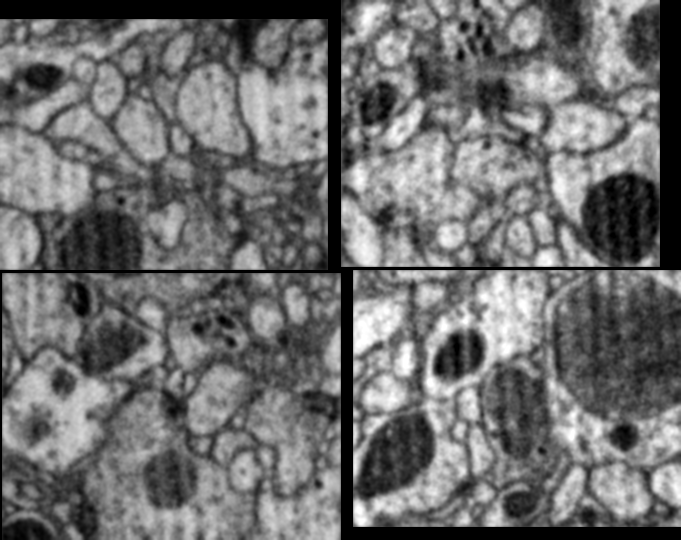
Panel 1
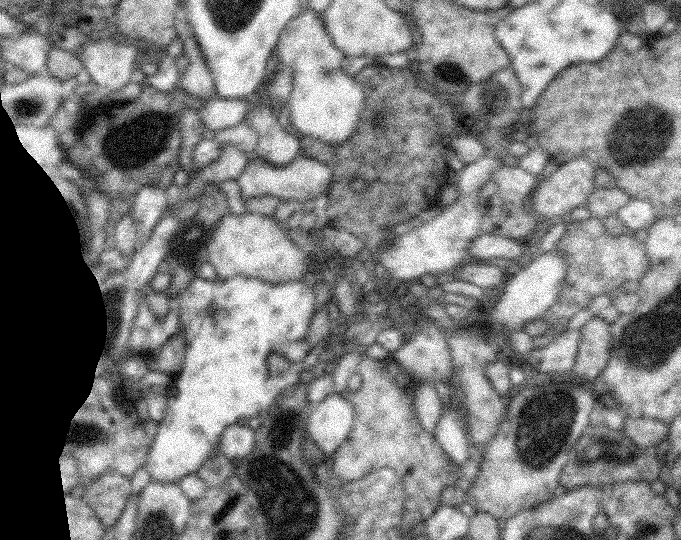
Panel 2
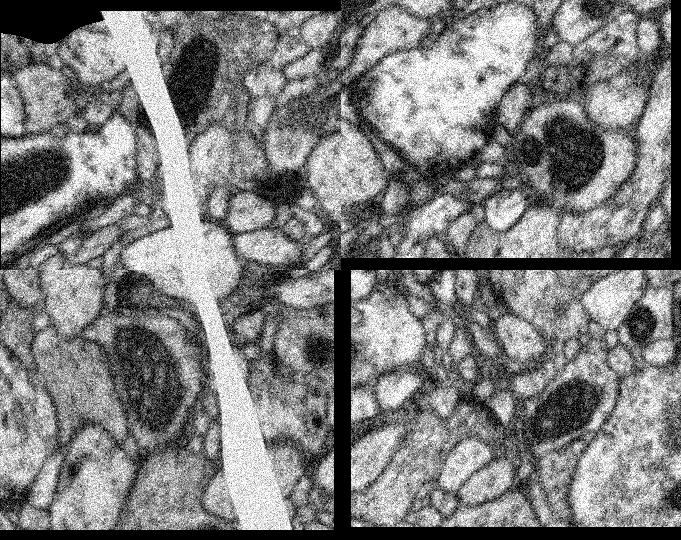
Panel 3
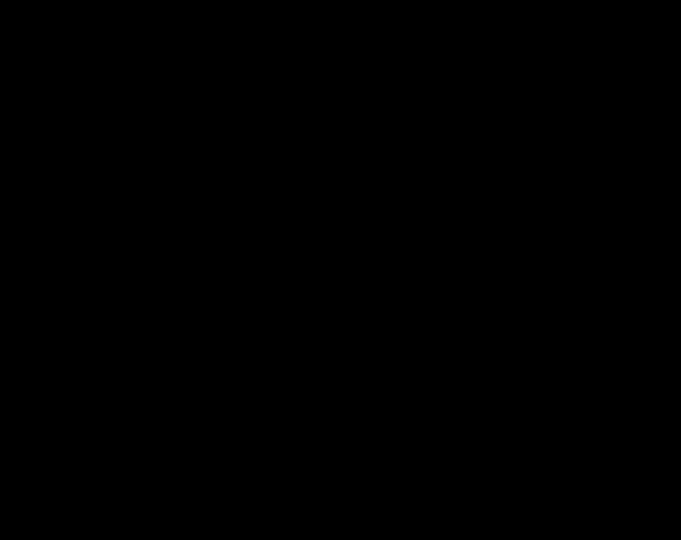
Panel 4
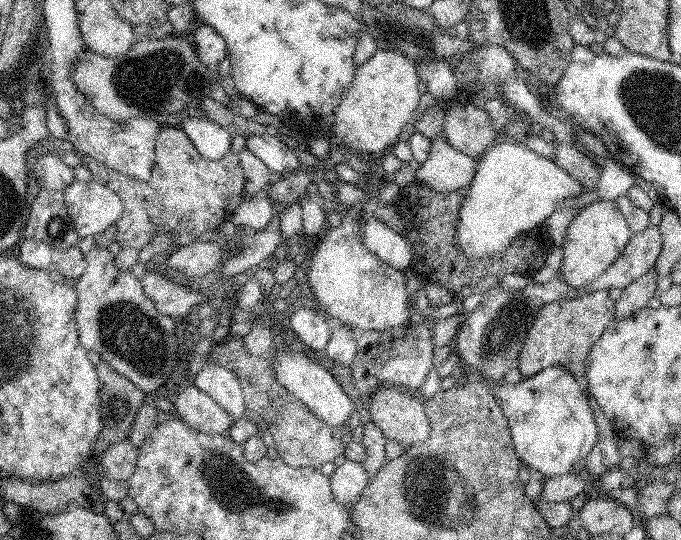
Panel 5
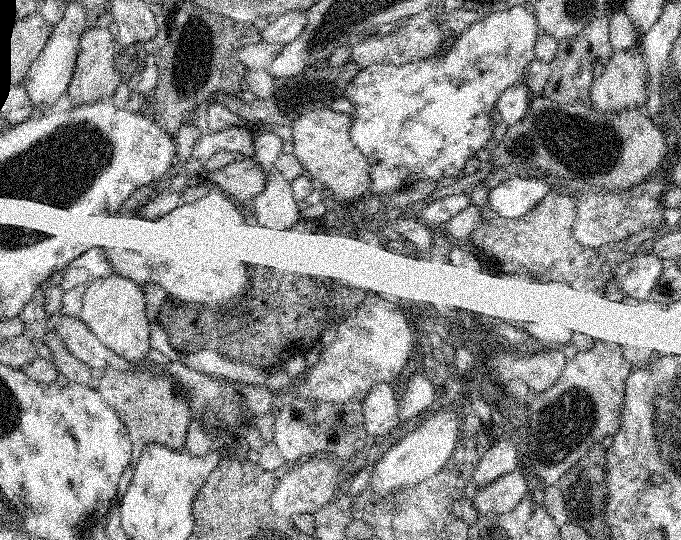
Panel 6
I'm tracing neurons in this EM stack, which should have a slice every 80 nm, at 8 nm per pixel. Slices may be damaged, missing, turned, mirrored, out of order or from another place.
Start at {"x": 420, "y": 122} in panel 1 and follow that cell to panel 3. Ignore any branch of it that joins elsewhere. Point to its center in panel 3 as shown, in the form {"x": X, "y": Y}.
{"x": 501, "y": 213}

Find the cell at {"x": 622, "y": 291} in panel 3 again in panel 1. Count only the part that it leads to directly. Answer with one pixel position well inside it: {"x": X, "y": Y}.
{"x": 519, "y": 236}

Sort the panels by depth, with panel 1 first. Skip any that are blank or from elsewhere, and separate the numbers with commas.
1, 2, 6, 5, 3

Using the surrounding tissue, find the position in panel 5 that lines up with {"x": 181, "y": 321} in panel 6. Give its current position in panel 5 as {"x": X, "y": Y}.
{"x": 531, "y": 247}

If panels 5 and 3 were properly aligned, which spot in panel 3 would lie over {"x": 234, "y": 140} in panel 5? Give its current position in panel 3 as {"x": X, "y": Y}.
{"x": 483, "y": 205}

